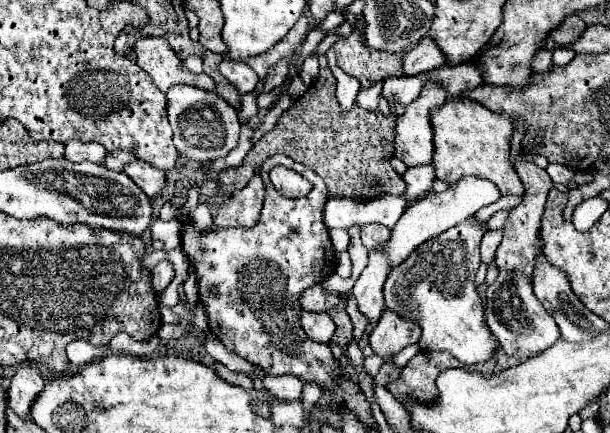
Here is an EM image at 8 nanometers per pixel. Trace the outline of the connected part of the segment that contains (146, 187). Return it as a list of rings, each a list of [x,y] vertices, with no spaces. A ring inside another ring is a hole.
[[[140,160],[126,164],[124,172],[134,180],[138,188],[144,190],[148,198],[156,198],[164,188],[164,172],[158,172],[156,168],[148,168],[148,164],[142,164]]]

